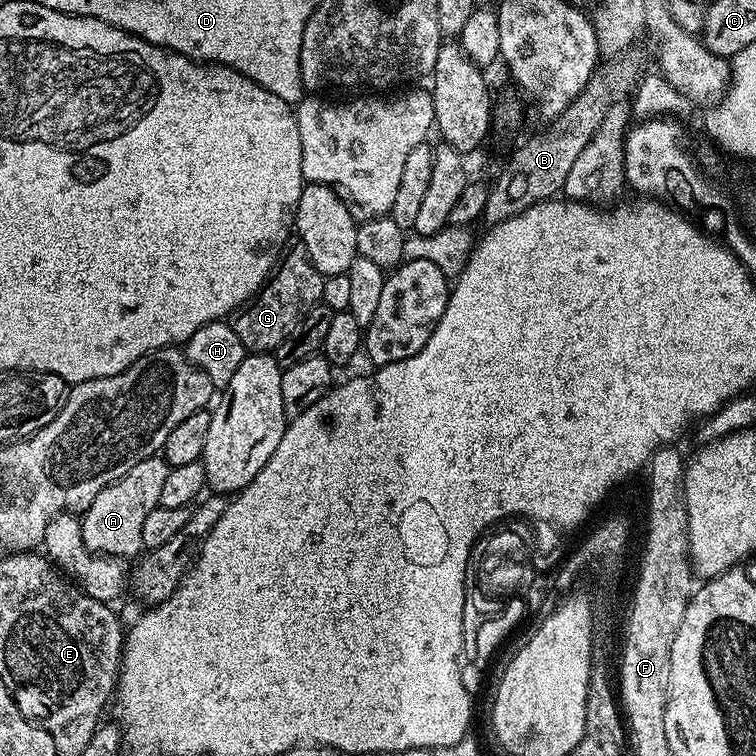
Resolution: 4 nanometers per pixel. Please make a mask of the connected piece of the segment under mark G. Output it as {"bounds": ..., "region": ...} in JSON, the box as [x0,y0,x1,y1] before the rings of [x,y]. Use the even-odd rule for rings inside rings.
{"bounds":[230,242,326,353],"region":[[[296,242],[291,245],[291,248],[281,255],[264,287],[254,293],[246,303],[240,305],[230,317],[234,334],[242,338],[244,347],[249,353],[271,353],[280,345],[282,338],[286,338],[286,334],[294,330],[297,322],[315,304],[321,303],[326,278],[312,265],[312,259],[305,252],[303,244]]]}

